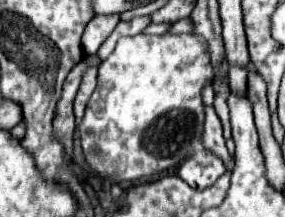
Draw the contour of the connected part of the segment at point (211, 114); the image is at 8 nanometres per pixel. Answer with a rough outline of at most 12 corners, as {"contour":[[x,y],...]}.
{"contour":[[205,106],[203,146],[225,164],[231,156],[225,148],[221,120],[213,106]]}

